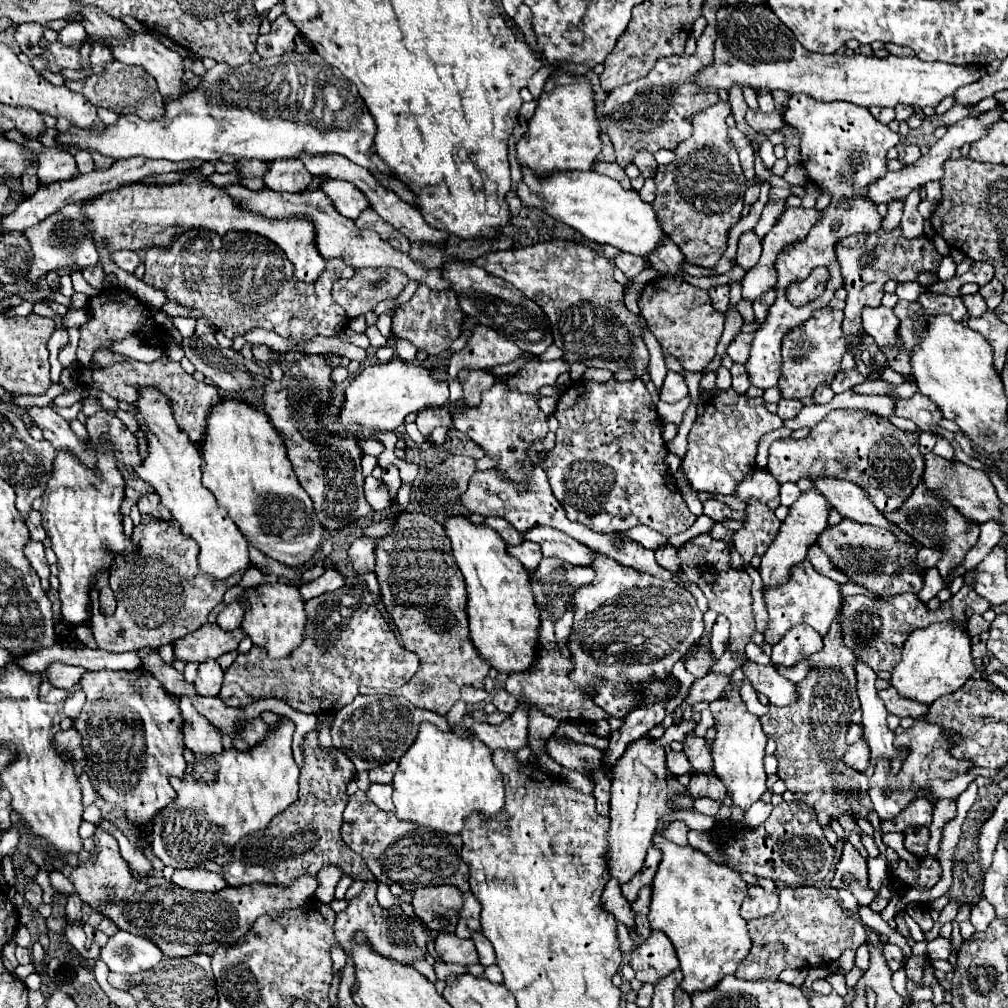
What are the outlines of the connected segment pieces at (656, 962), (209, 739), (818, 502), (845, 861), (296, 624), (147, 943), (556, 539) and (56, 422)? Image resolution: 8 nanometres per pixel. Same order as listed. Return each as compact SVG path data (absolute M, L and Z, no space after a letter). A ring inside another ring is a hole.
M652 930L646 944L638 946L630 954L630 966L640 982L656 984L662 976L674 972L680 964L672 942L660 930Z
M188 696L178 698L178 710L182 716L184 746L194 754L216 754L222 752L222 738L216 728L196 712Z
M818 490L802 492L802 496L790 506L790 514L782 522L776 540L770 544L770 548L762 556L758 570L764 580L764 586L770 588L770 584L782 584L782 580L786 580L786 572L790 572L790 568L798 564L798 560L806 558L810 544L814 544L814 540L820 536L820 532L826 526L828 526L828 500Z
M848 840L844 842L842 856L840 856L840 862L836 866L830 886L848 888L862 906L868 906L876 898L876 892L868 888L866 860L860 856L860 852Z
M284 582L258 584L248 588L240 596L240 600L246 602L242 630L250 634L254 644L266 648L270 658L286 658L302 642L306 612L304 612L304 598L300 596L298 586L284 584Z
M124 930L114 934L100 950L100 960L104 960L108 968L118 974L136 974L150 970L162 958L162 950L152 940L134 936Z
M532 528L524 534L524 538L538 542L544 556L556 556L574 566L592 566L596 558L596 554L590 548L566 536L564 532L558 532L556 528Z
M32 406L32 408L28 408L28 414L30 414L32 422L44 432L44 438L54 448L70 448L72 452L78 452L78 456L82 456L82 462L94 466L94 462L96 462L94 452L86 452L86 448L82 448L76 434L70 430L68 422L64 418L60 418L50 406L44 406L44 408Z

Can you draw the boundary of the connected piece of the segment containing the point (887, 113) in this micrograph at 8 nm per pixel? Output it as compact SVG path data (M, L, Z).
M870 108L870 114L882 124L890 124L896 118L894 108Z

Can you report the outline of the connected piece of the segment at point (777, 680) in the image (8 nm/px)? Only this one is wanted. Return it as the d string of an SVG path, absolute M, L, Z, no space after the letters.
M746 660L742 670L744 670L744 676L756 688L756 692L762 692L770 700L770 704L782 708L782 706L788 706L798 700L796 684L790 682L788 678L784 678L782 674L778 674L772 664L758 666L758 664L750 664Z

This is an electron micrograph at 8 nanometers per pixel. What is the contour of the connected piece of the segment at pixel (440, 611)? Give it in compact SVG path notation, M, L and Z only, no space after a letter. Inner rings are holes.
M398 512L396 524L390 534L374 540L376 552L376 578L382 592L382 604L386 612L392 616L394 626L402 638L402 646L420 656L420 668L414 678L406 684L406 700L410 700L418 708L442 712L442 716L460 700L460 688L470 684L474 688L482 688L484 678L488 676L490 664L484 662L474 648L468 632L468 616L466 616L466 586L460 568L452 556L452 548L448 538L436 540L436 530L444 526L434 518L422 512Z

